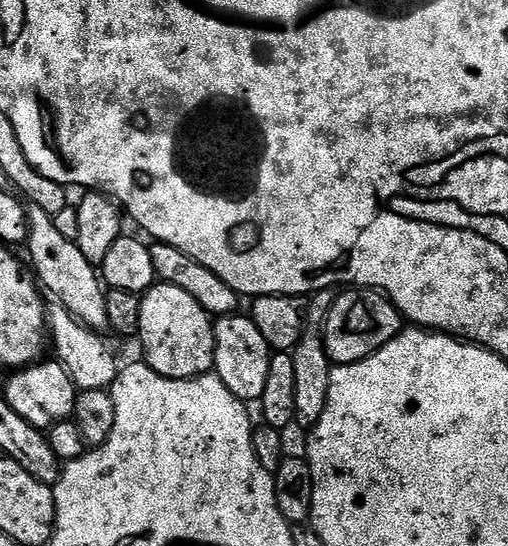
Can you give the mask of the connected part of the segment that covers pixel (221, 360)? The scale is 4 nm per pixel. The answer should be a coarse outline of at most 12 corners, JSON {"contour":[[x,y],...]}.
{"contour":[[244,313],[213,323],[213,370],[260,403],[271,351]]}

